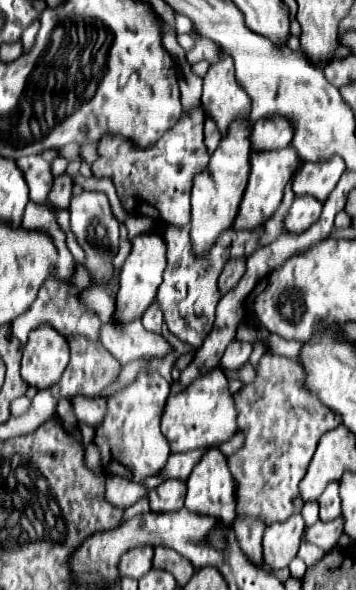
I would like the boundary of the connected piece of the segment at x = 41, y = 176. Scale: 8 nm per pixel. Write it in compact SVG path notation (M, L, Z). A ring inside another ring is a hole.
M38 155L38 157L20 157L16 163L22 169L24 179L30 187L30 199L34 203L46 201L48 193L52 189L52 181L54 181L50 163L44 161L42 155Z

